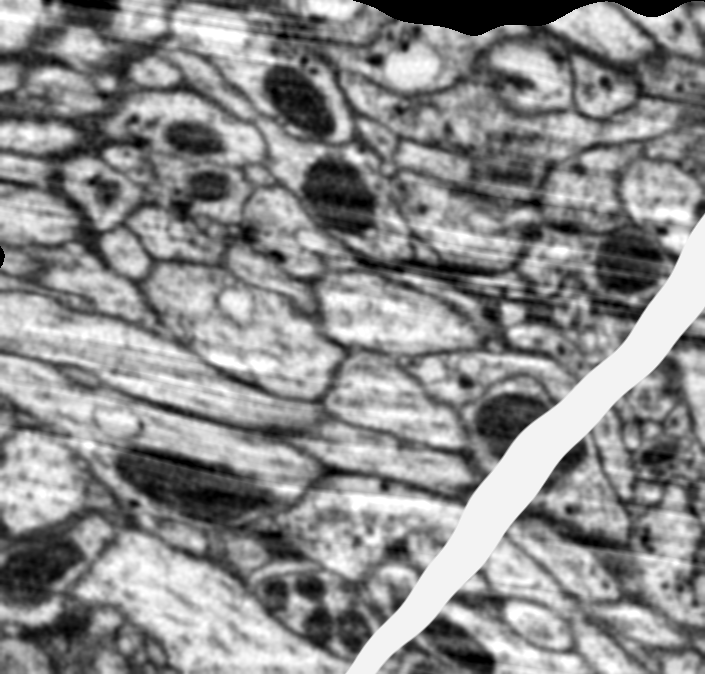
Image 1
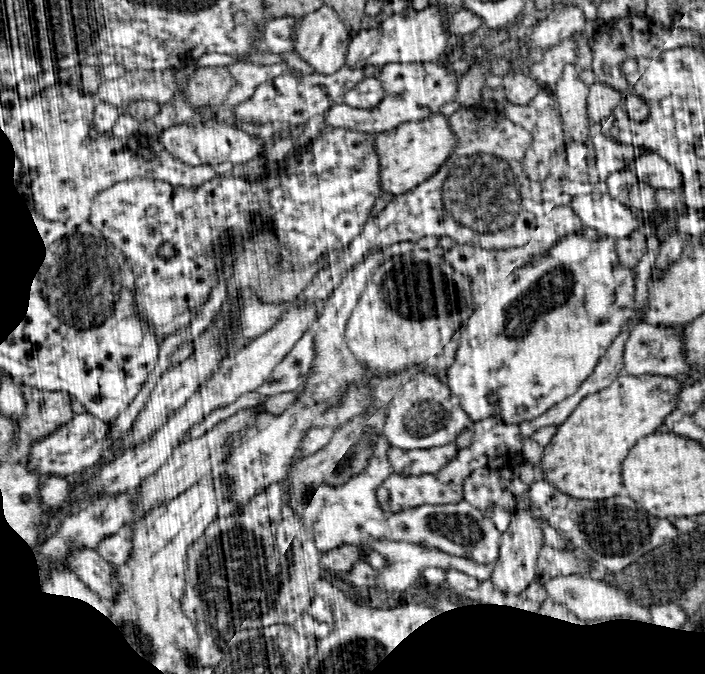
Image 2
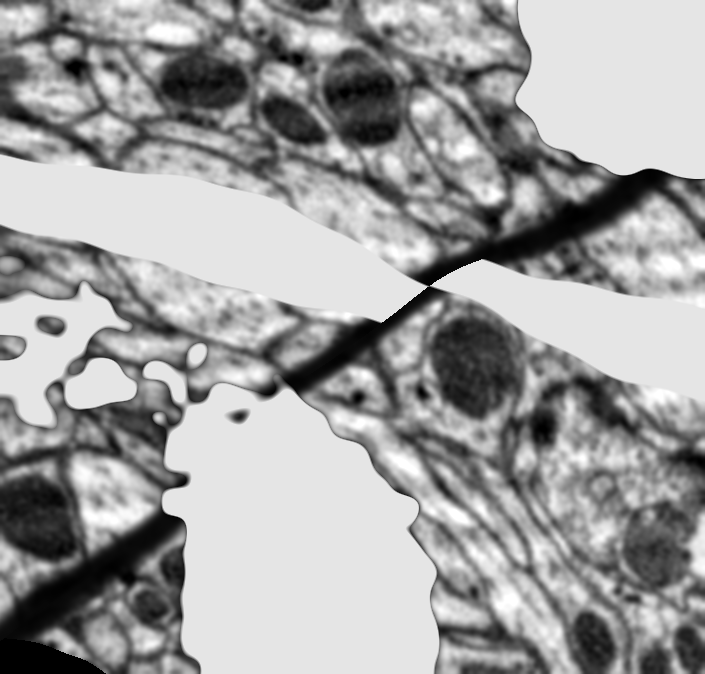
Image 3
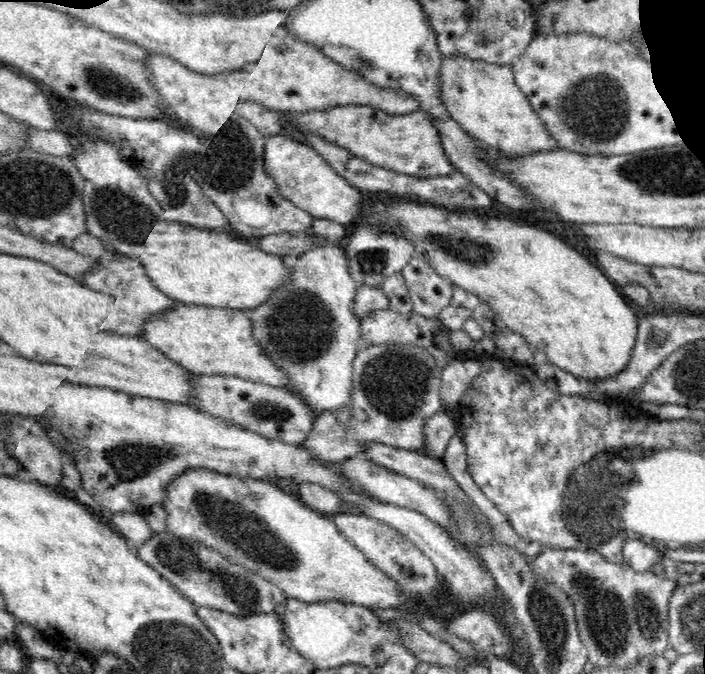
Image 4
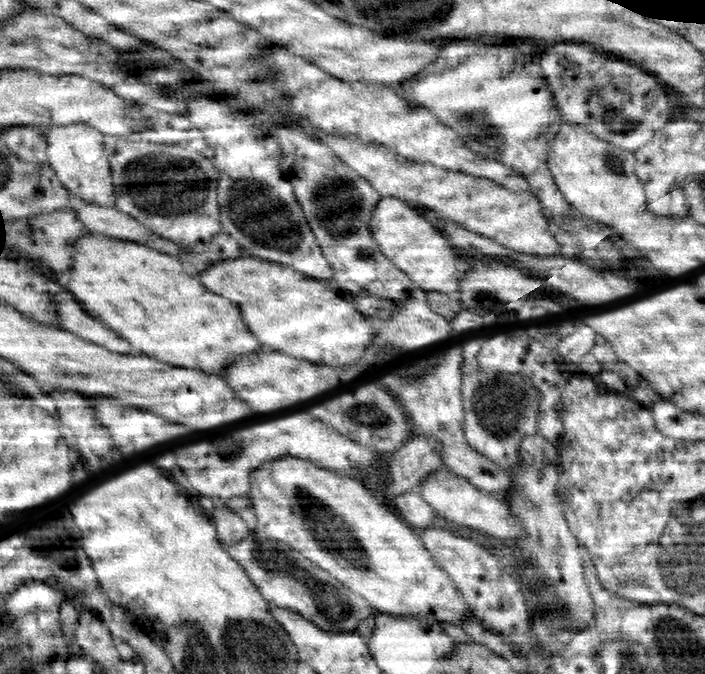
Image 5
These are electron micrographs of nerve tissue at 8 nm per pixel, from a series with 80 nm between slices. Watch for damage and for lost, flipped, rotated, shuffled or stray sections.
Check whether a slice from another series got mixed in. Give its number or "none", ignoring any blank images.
2

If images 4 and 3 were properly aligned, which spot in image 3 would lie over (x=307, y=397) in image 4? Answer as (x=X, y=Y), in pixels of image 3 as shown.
(x=373, y=365)

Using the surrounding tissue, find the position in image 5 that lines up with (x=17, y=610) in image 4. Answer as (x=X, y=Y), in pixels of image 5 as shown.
(x=103, y=585)

